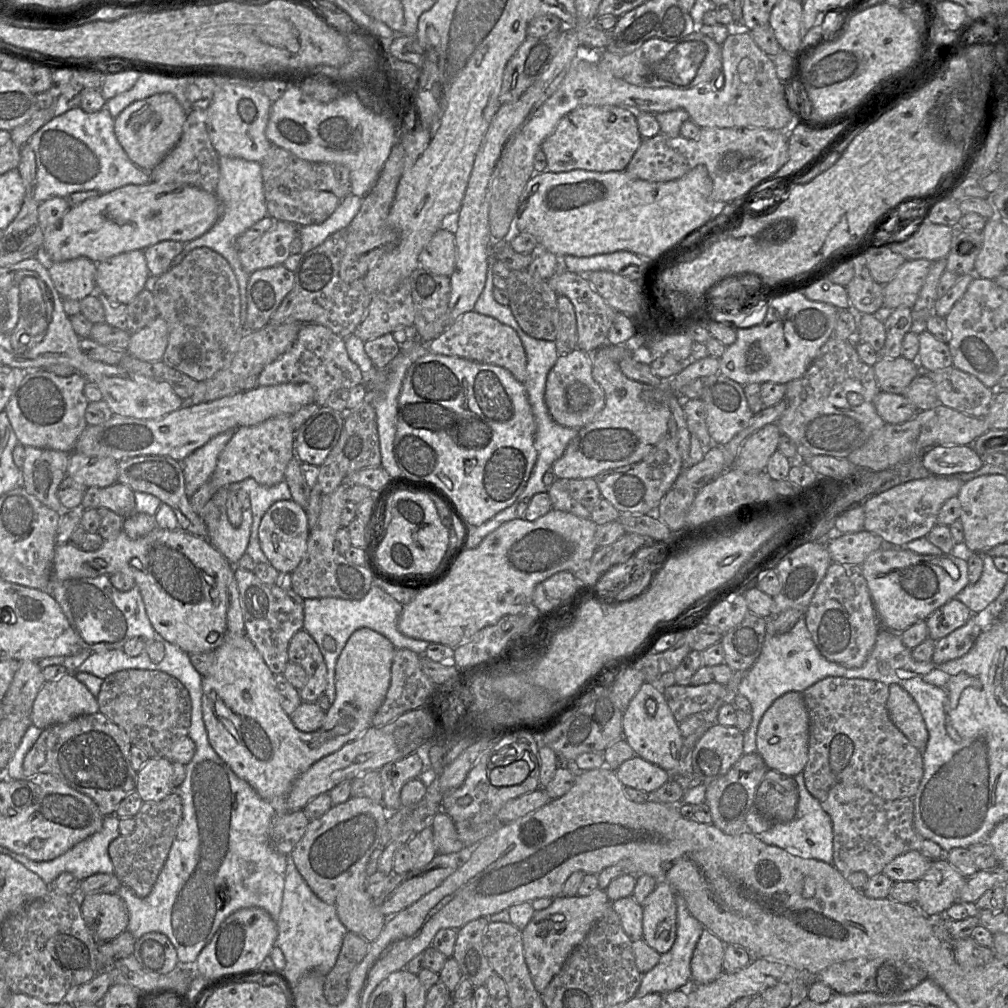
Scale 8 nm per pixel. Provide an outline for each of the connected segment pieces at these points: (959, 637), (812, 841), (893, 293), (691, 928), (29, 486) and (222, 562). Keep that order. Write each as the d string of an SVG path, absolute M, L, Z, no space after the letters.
M971 616L964 626L935 641L931 661L935 664L943 664L961 658L973 647L981 631Z
M803 772L795 775L799 798L795 817L785 823L773 823L765 832L756 834L767 845L784 849L792 855L804 859L816 859L825 863L833 862L833 828L830 816L822 809L821 802L815 799L805 786Z
M927 259L906 260L894 278L884 285L884 310L899 306L913 307L929 272L931 261Z
M676 895L677 906L677 931L676 939L672 948L660 956L658 964L642 975L641 984L634 997L643 997L647 994L688 989L692 984L691 959L697 942L704 930L704 926L695 919L687 909L686 902L681 895Z
M26 446L22 472L22 487L46 507L62 513L64 511L57 492L67 476L71 453Z
M156 527L139 539L131 539L122 531L114 539L104 540L103 545L92 552L83 551L71 542L57 545L52 564L52 583L69 579L95 578L114 573L129 575L140 591L153 629L186 653L205 653L213 652L219 647L227 632L227 586L234 576L234 570L235 565L229 563L207 539L181 528L167 530Z

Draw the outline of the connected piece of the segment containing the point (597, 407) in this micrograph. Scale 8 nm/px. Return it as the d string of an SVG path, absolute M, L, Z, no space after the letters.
M576 348L567 355L559 356L547 375L544 398L553 420L564 427L579 430L593 421L604 407L605 393L592 377L592 353L586 353Z

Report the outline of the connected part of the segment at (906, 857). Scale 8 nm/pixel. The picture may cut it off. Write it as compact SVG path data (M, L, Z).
M908 851L888 863L882 874L893 882L918 881L928 871L933 860L917 851Z

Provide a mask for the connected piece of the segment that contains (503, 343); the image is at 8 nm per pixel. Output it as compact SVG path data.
M474 310L464 313L449 329L430 342L428 350L434 354L456 356L503 367L523 384L527 377L527 357L516 331L497 319L477 313Z

